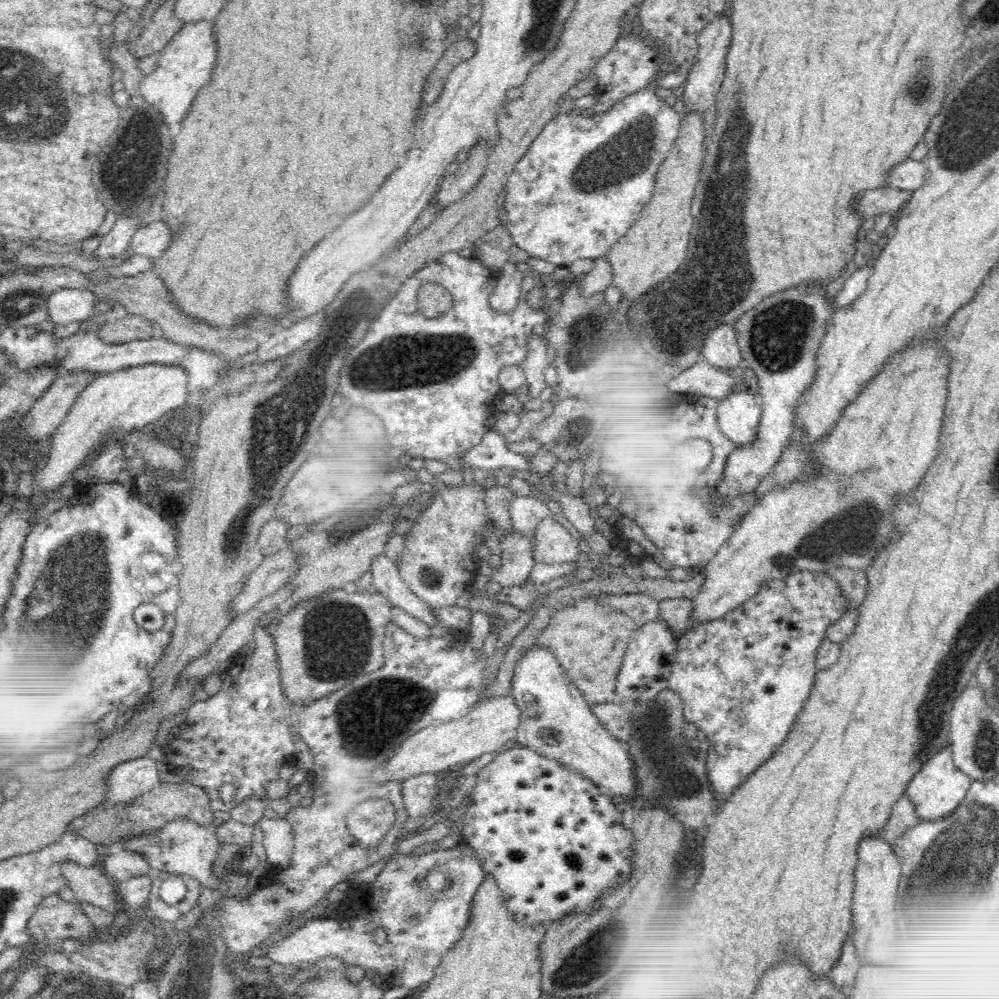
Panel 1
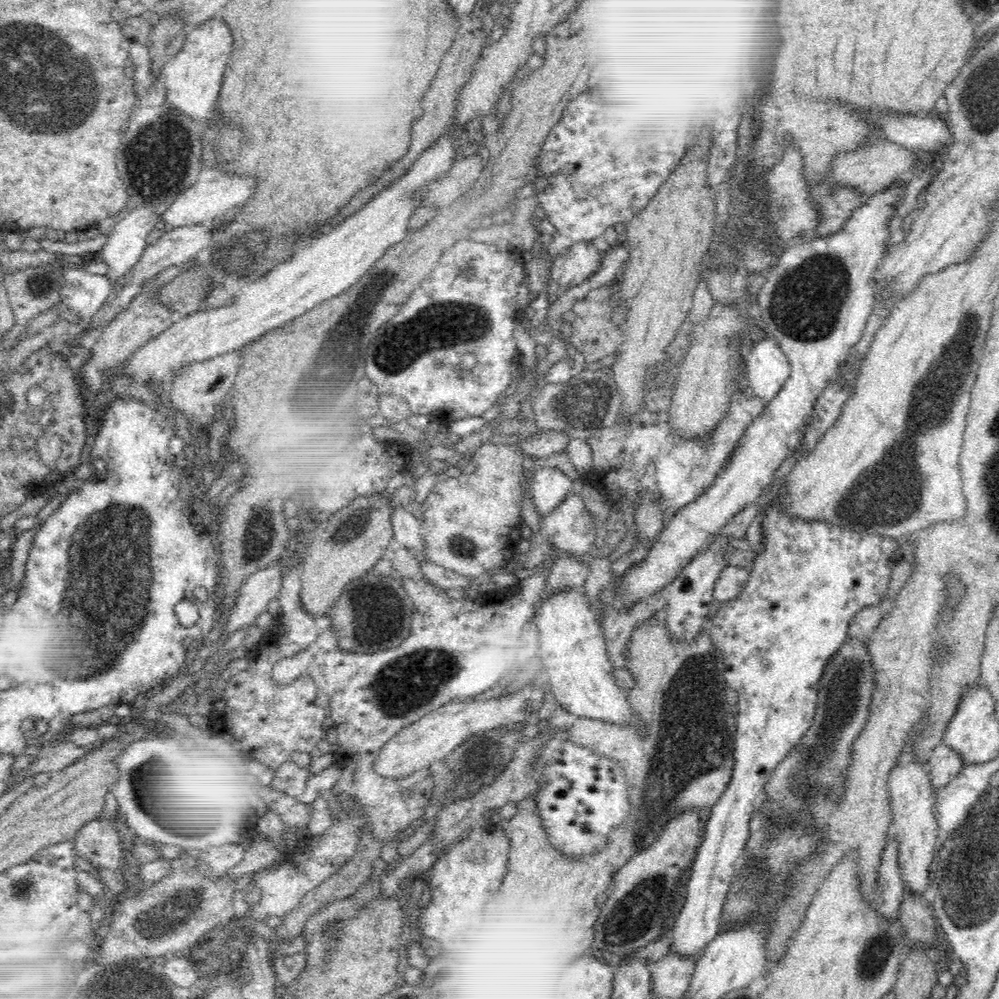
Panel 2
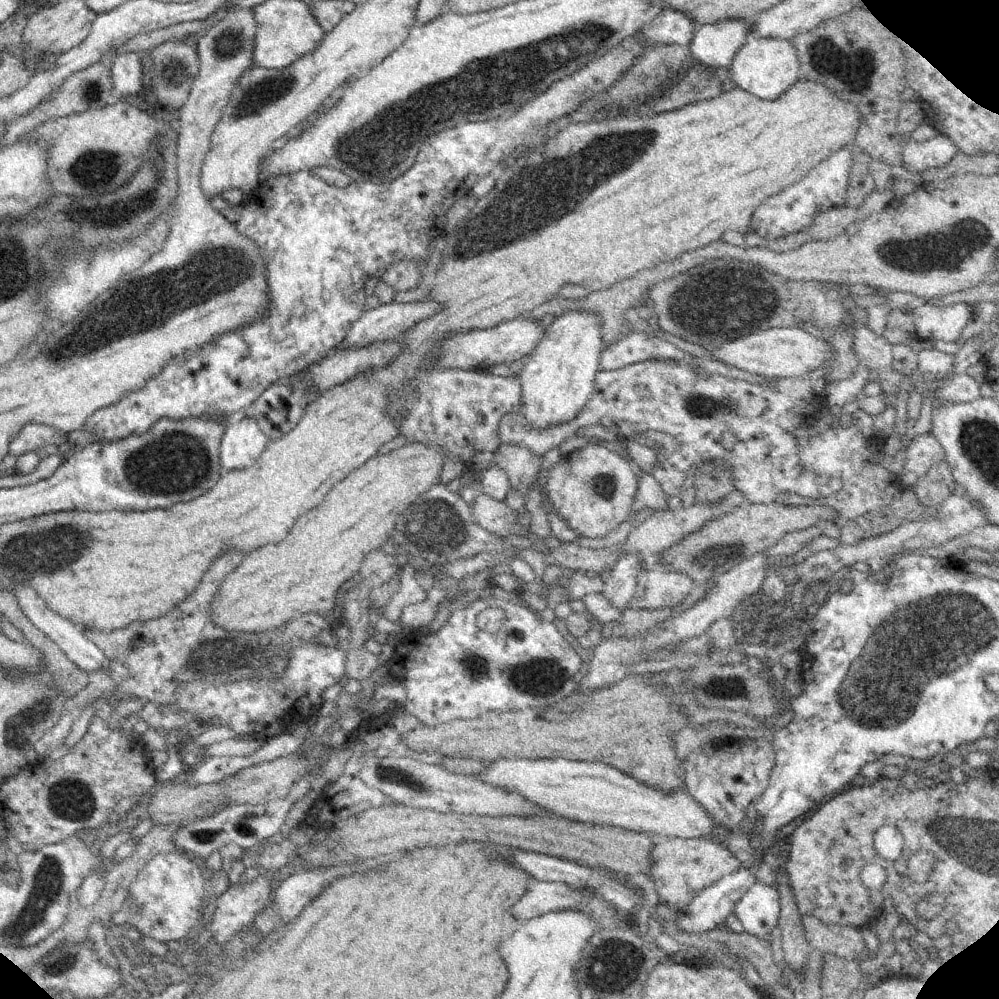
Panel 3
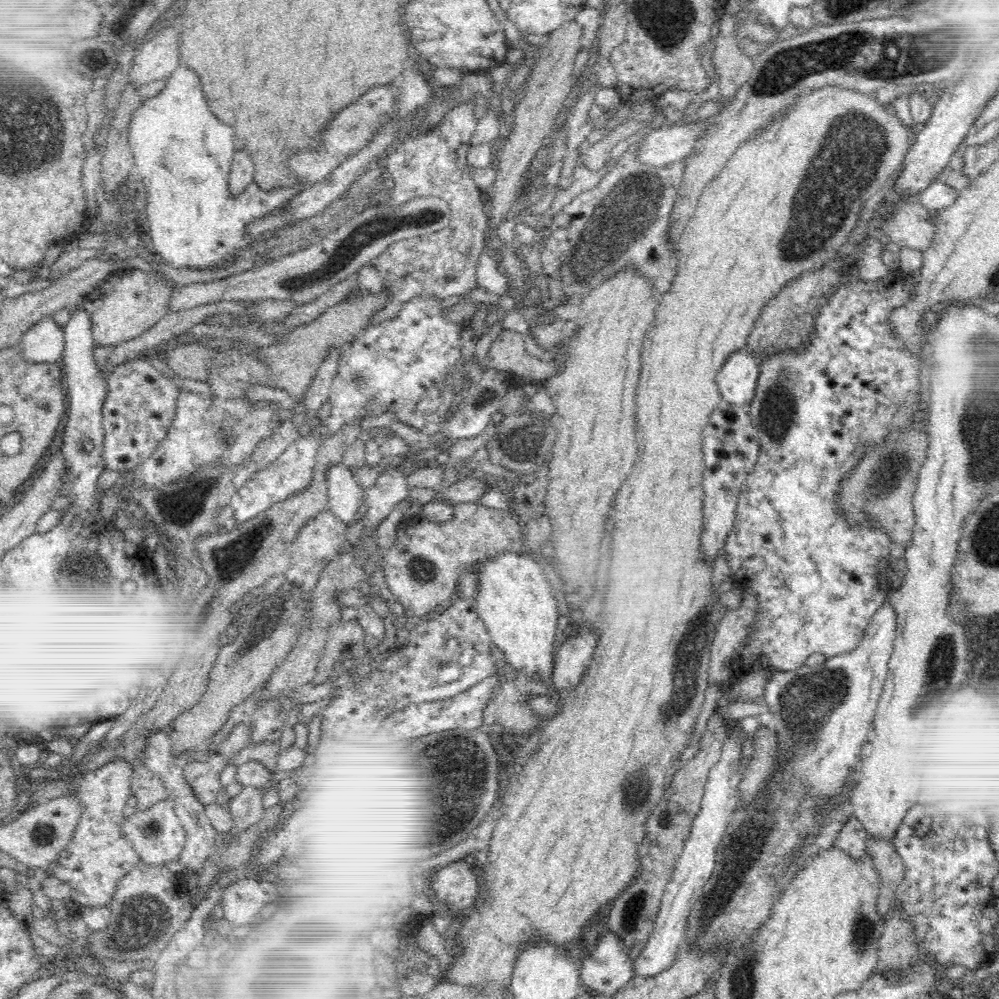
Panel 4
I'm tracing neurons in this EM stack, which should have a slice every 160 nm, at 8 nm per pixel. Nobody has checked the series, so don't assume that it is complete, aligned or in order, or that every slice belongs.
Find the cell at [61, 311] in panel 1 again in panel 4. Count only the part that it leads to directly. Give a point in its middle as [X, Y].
[46, 342]

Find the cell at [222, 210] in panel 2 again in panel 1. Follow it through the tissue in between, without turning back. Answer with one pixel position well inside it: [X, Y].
[151, 240]

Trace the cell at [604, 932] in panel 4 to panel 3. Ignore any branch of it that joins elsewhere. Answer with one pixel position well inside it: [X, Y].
[714, 45]

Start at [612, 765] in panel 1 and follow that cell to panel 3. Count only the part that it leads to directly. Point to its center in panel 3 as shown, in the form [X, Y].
[556, 380]

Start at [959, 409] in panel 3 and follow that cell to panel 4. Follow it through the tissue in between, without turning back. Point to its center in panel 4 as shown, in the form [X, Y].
[158, 836]

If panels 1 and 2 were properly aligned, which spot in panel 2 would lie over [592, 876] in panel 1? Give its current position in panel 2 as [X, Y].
[630, 844]

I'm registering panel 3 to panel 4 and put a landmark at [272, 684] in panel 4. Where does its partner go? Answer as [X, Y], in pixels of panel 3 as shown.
[792, 488]

